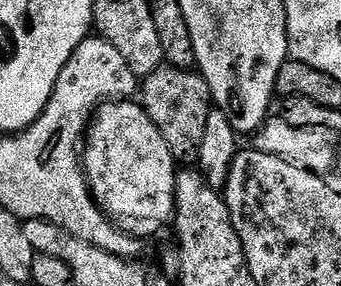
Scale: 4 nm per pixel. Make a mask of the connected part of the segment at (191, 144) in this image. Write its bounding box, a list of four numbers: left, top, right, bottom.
[140,64,212,163]

